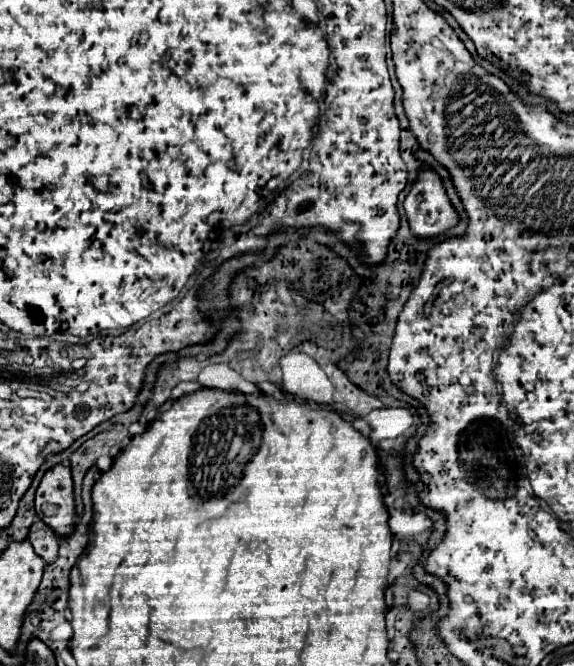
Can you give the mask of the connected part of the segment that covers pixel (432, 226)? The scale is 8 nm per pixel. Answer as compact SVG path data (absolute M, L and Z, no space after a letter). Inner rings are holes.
M424 165L420 169L416 181L412 183L412 189L404 199L404 209L406 209L410 231L416 237L430 239L430 237L436 237L436 235L440 235L444 231L454 229L460 223L460 213L448 201L448 195L446 195L446 189L444 189L444 183L442 183L440 175L434 169L430 169L428 165Z

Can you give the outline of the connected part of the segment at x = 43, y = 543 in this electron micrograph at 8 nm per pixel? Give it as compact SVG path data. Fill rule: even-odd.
M36 519L30 527L28 533L28 541L32 543L34 551L46 561L52 563L58 555L58 537L56 533L52 533L52 529L48 529L48 525L40 525L40 519Z

